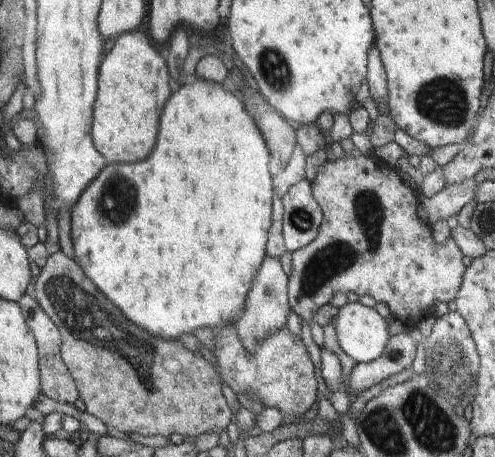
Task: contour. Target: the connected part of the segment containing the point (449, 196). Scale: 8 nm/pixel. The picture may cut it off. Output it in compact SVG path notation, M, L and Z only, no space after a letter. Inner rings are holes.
M466 179L457 185L445 186L434 196L419 195L419 217L429 227L438 220L447 220L475 198L479 184L476 179Z

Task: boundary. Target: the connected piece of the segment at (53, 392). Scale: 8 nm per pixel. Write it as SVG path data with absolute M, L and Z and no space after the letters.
M22 295L17 302L23 317L26 319L26 324L29 326L32 336L35 338L35 343L38 349L38 368L41 380L41 393L46 394L48 398L60 402L70 402L74 404L79 398L79 392L76 388L74 379L64 364L61 357L61 339L62 334L58 327L48 318L48 315L40 308L33 296Z

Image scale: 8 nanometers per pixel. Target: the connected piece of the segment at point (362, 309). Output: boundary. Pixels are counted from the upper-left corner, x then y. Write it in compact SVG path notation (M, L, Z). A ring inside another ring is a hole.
M360 302L340 307L334 323L341 349L357 363L376 360L391 337L386 319Z

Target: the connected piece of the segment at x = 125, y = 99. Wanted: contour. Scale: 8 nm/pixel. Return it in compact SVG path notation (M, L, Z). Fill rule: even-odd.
M138 31L118 35L113 48L102 57L91 135L96 150L108 165L144 160L154 148L160 112L172 94L171 76L164 61L148 37Z

